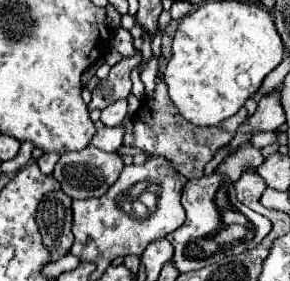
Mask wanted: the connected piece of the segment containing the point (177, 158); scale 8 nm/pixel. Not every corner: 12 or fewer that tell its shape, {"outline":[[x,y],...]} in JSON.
{"outline":[[157,78],[133,118],[133,146],[165,156],[187,180],[235,132],[193,126]]}

